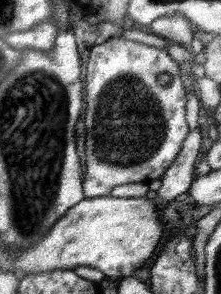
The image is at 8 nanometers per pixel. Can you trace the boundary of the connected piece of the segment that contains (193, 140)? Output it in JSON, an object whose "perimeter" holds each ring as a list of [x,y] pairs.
{"perimeter":[[[202,128],[189,131],[179,155],[162,177],[162,185],[156,192],[157,201],[163,206],[172,207],[176,197],[183,192],[188,192],[191,187],[191,181],[195,178],[194,167],[200,155],[203,135]]]}

